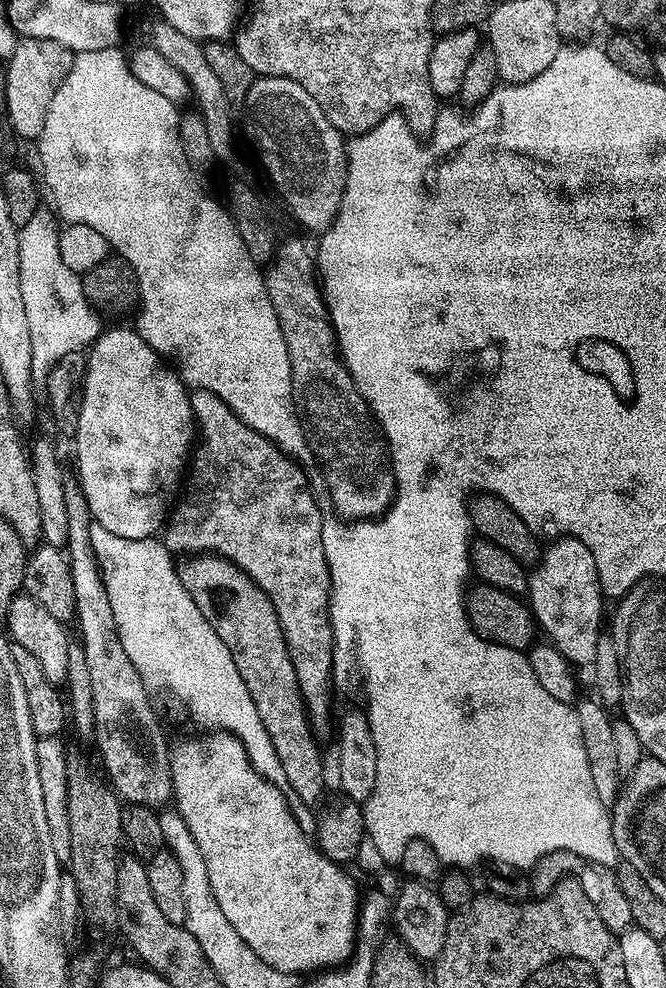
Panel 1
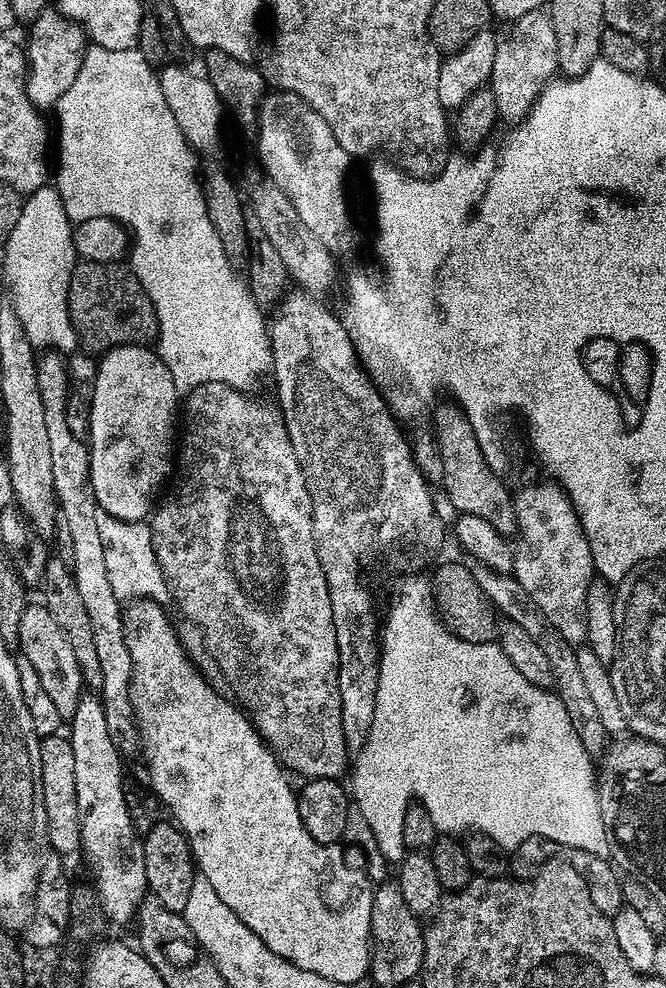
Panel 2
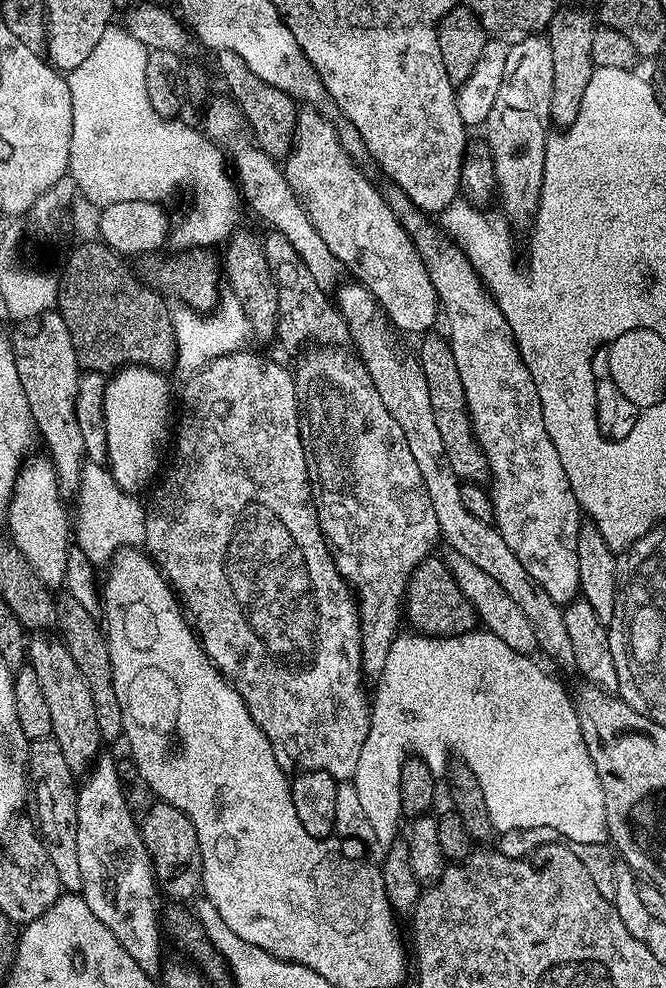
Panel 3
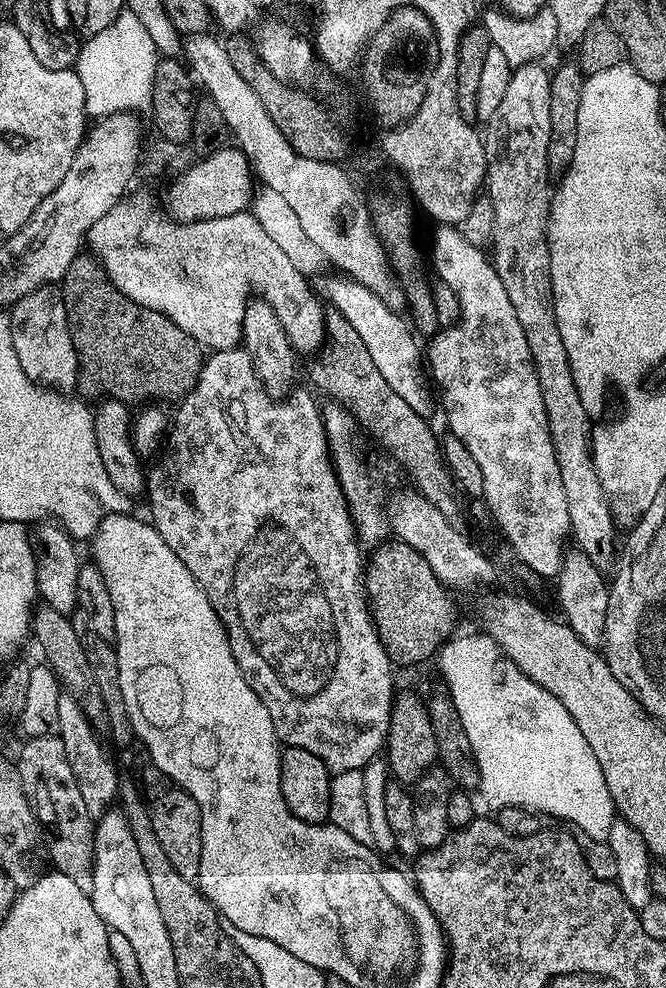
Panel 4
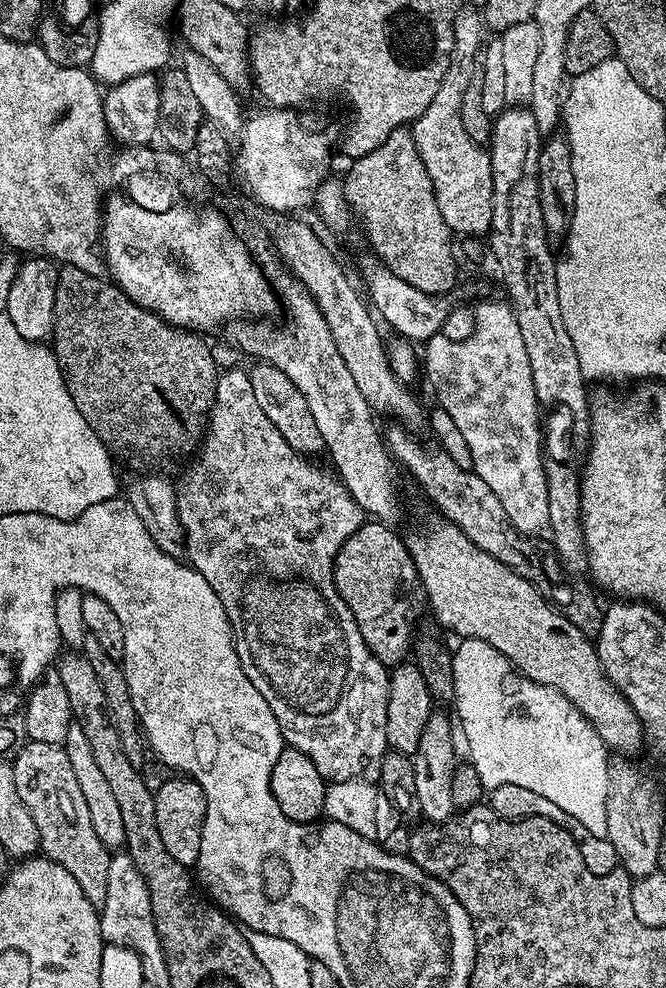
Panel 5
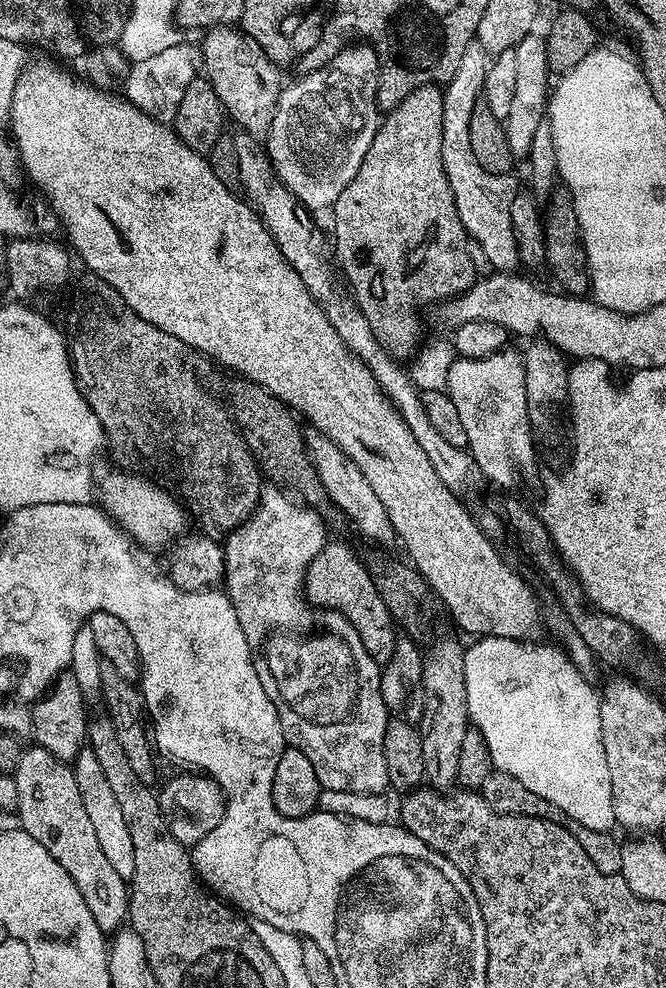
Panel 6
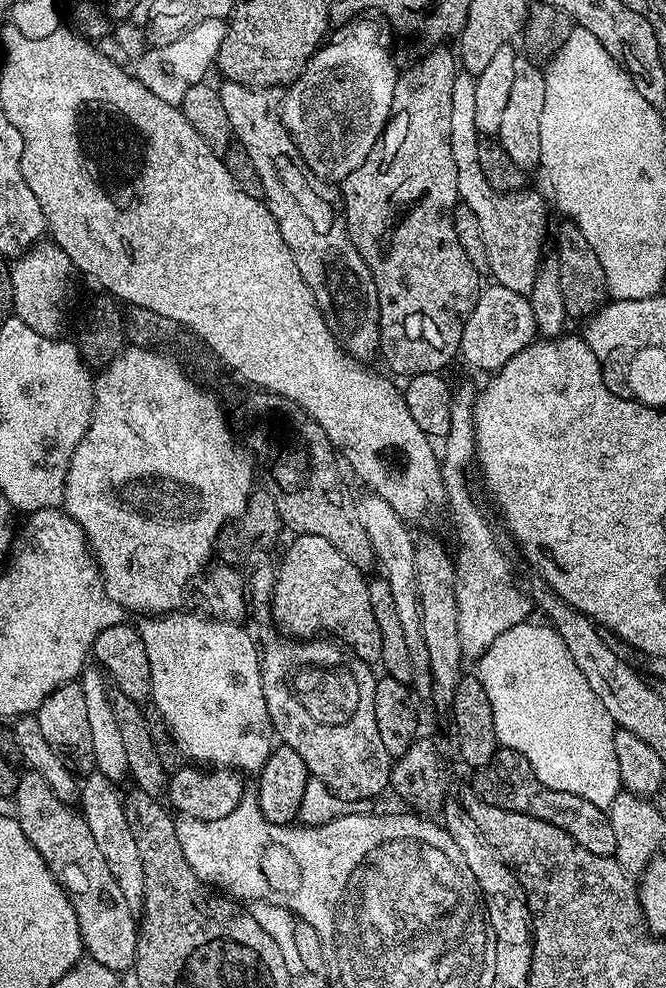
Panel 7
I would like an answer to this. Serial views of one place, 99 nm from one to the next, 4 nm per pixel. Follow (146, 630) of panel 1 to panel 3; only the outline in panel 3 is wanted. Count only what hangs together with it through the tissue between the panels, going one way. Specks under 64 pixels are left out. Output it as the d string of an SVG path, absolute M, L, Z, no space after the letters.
M85 463L74 500L74 544L83 550L92 564L111 565L122 546L136 546L143 541L145 505L141 501L139 504L135 495L123 492L104 464Z

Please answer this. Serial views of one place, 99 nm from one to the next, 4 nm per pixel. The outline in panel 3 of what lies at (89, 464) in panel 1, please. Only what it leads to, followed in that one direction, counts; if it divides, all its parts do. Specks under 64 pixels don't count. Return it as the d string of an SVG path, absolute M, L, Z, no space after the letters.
M133 364L121 367L106 386L106 467L118 487L129 494L140 494L144 487L147 489L157 479L170 444L170 429L174 424L174 392L172 396L172 388L164 376L167 375L163 371Z

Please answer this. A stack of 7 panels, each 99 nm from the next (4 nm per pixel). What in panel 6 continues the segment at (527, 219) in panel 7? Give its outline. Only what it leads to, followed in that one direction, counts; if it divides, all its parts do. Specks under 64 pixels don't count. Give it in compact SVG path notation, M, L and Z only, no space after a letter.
M473 42L462 54L454 78L443 85L444 105L442 106L442 166L454 194L454 206L458 206L458 218L465 233L490 258L493 269L498 272L512 272L515 264L521 263L520 252L516 249L516 235L512 229L512 199L518 194L515 175L487 172L474 162L470 150L470 113L484 90L484 79L490 63L489 53L478 42Z

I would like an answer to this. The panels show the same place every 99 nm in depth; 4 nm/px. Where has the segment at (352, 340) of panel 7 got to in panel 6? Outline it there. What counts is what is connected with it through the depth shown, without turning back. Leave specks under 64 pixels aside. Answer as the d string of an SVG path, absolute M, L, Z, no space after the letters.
M218 24L207 29L203 36L204 41L198 44L202 72L212 83L214 94L218 94L231 123L233 120L237 129L253 138L267 137L268 127L272 125L276 113L281 69L264 53L262 46L239 27Z

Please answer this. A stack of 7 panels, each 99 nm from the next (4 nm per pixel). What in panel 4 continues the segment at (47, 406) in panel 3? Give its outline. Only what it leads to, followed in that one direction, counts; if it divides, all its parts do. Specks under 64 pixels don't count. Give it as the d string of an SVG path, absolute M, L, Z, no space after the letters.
M45 286L37 288L35 292L26 294L17 300L10 309L10 319L12 322L12 341L14 342L14 354L18 354L18 362L22 370L31 378L32 383L43 386L48 390L70 390L76 388L76 371L78 370L78 360L76 351L70 338L70 326L68 325L68 315L63 299L59 295L52 293L51 287Z

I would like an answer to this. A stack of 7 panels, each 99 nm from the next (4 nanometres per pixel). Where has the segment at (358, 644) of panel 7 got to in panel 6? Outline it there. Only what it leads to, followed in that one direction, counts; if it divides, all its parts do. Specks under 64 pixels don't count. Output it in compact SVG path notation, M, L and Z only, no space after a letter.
M335 542L325 544L304 572L304 594L309 604L329 608L345 616L358 630L362 646L366 646L366 654L370 654L376 664L383 666L390 662L398 635L397 627L382 594L378 594L370 578L367 563L362 556L360 560L359 554L350 545Z

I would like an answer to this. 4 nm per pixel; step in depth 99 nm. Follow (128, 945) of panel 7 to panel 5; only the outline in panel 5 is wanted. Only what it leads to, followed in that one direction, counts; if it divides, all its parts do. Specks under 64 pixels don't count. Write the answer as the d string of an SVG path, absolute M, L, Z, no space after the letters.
M29 740L11 761L14 786L18 786L18 798L30 810L34 826L38 826L40 852L47 859L58 862L62 870L74 874L74 882L82 886L86 898L97 906L106 902L106 874L112 856L110 850L98 839L90 822L90 810L86 807L86 797L78 787L70 758L66 758L63 747L50 742Z

